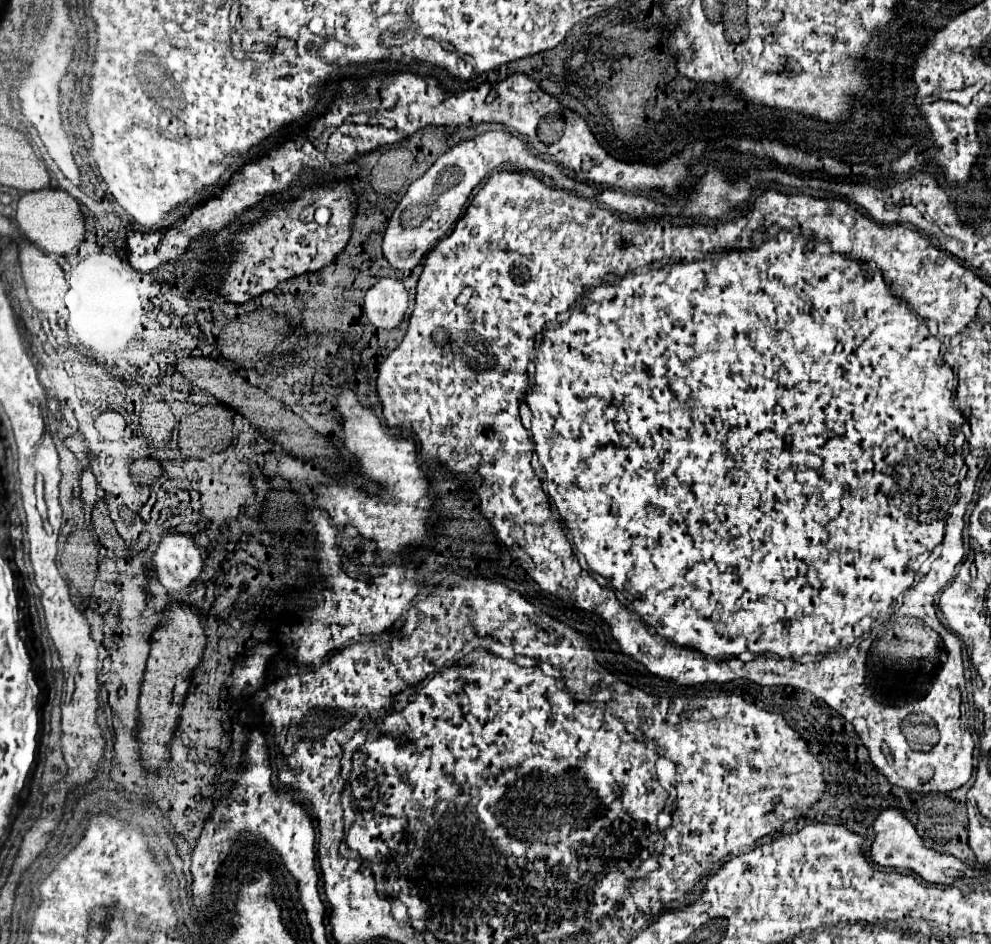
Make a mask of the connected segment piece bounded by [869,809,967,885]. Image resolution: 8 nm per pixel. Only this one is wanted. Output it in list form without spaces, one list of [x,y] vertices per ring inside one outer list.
[[[899,809],[881,811],[879,817],[873,823],[873,831],[875,831],[875,839],[871,843],[869,855],[881,867],[909,869],[909,871],[917,873],[923,881],[927,881],[927,883],[941,883],[941,885],[947,885],[947,869],[967,873],[965,865],[961,861],[957,861],[955,857],[941,855],[941,853],[937,853],[933,849],[927,849],[923,845],[923,839],[917,835],[915,827],[903,817],[903,813]]]

